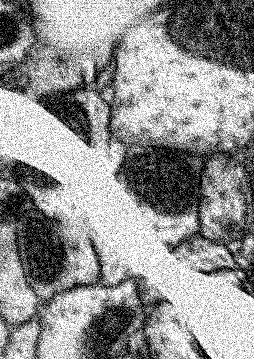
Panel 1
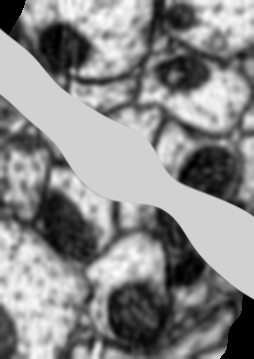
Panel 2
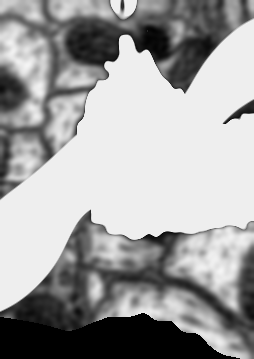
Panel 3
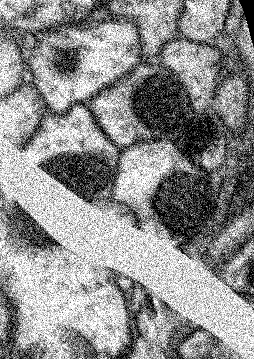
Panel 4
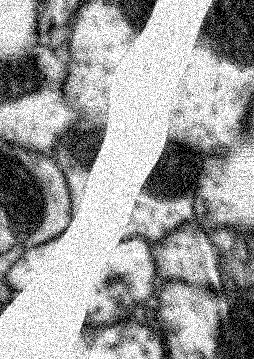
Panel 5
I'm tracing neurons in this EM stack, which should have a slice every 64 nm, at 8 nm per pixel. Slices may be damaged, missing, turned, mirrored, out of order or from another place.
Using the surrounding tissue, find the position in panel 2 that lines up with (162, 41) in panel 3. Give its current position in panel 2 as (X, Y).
(186, 276)

